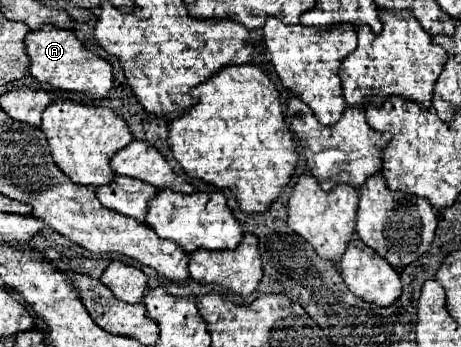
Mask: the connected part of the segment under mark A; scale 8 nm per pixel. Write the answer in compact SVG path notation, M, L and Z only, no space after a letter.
M44 27L26 35L26 53L30 57L30 75L38 83L48 83L64 93L86 93L96 99L104 99L114 89L112 65L88 51L72 31L58 27Z

